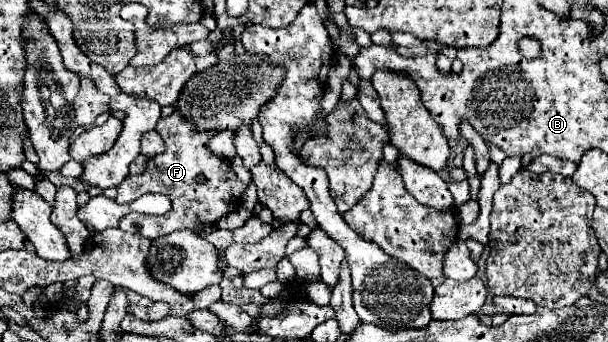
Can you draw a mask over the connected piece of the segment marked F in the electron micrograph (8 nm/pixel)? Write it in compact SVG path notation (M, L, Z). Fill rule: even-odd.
M173 113L169 117L161 117L155 131L161 135L161 139L165 139L167 151L163 155L151 157L145 173L129 175L117 187L115 201L117 203L131 203L133 199L137 199L145 193L163 193L171 199L173 207L169 213L159 215L159 217L137 215L137 213L127 215L127 217L123 217L123 223L119 223L119 229L129 231L129 233L137 233L137 235L147 237L151 241L155 241L157 237L163 237L171 231L177 231L177 229L189 229L189 231L197 231L197 233L205 235L201 225L215 223L221 217L225 217L227 213L231 213L233 209L237 209L247 185L243 181L239 181L239 177L233 173L233 169L229 167L229 161L211 155L211 151L207 149L207 141L215 135L213 131L199 133L199 131L195 131L195 125L191 121L183 121L177 113ZM199 173L205 177L203 183L197 181Z

